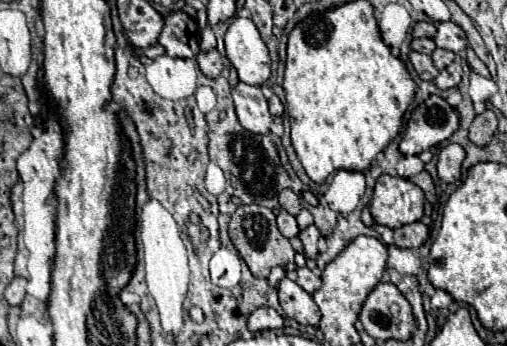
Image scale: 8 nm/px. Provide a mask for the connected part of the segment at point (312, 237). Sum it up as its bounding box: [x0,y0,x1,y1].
[298,224,320,258]

